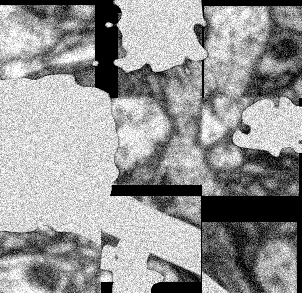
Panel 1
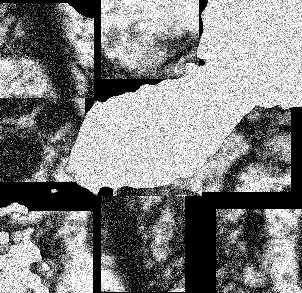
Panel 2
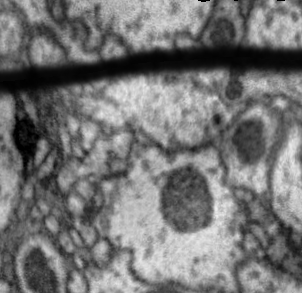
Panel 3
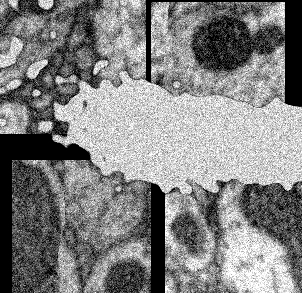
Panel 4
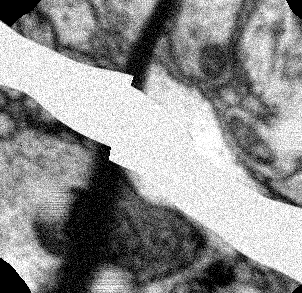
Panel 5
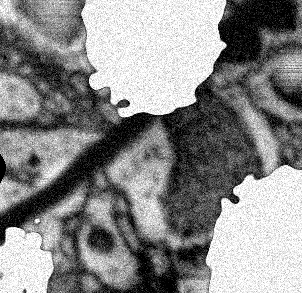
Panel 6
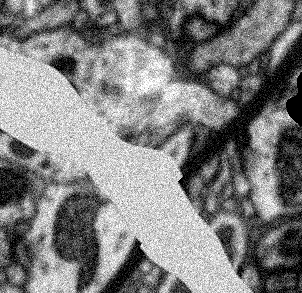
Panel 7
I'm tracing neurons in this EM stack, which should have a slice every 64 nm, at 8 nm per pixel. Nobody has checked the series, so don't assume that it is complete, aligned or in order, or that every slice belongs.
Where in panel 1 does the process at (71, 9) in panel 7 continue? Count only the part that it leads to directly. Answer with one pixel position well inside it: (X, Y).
(287, 15)

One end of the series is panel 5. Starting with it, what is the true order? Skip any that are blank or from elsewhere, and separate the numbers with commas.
5, 4, 6, 1, 2, 7, 3

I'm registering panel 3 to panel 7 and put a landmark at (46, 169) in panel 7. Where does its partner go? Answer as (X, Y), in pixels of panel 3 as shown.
(217, 126)

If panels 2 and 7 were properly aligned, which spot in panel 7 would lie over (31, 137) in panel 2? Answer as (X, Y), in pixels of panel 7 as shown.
(10, 166)

